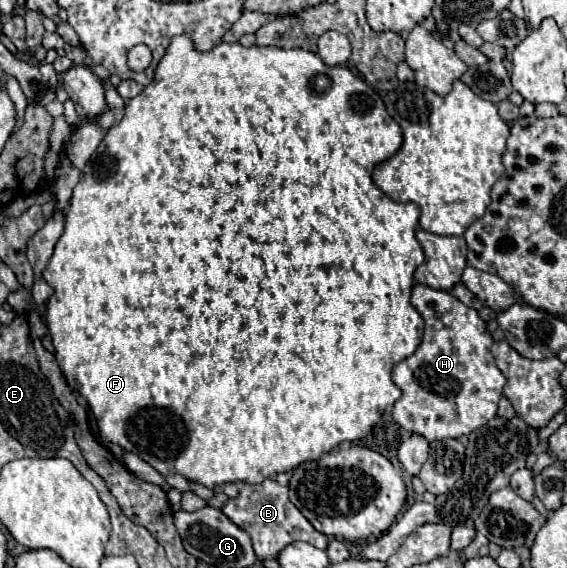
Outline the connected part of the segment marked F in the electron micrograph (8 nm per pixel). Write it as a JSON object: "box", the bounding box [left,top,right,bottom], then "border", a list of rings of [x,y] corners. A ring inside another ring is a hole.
{"box":[43,36,425,488],"border":[[[175,36],[159,62],[155,70],[155,78],[149,86],[143,88],[143,92],[135,98],[131,98],[125,106],[125,116],[119,122],[117,128],[111,128],[99,148],[93,152],[91,160],[85,164],[81,170],[81,180],[73,188],[73,196],[69,202],[69,212],[65,214],[65,230],[55,244],[55,252],[49,258],[43,278],[47,280],[49,286],[53,286],[53,296],[47,302],[47,328],[53,346],[55,346],[55,358],[61,366],[61,372],[65,374],[67,382],[71,384],[73,390],[77,390],[93,410],[99,426],[99,436],[103,440],[109,440],[117,446],[121,446],[127,452],[137,454],[141,460],[145,460],[149,466],[153,466],[161,476],[169,474],[181,474],[189,482],[197,482],[207,488],[223,486],[227,482],[247,482],[247,484],[261,484],[265,478],[271,478],[275,474],[293,470],[295,466],[307,462],[307,460],[319,460],[321,454],[329,452],[331,448],[339,446],[341,442],[349,440],[361,440],[365,438],[371,428],[379,422],[387,406],[393,406],[395,400],[401,396],[401,390],[393,384],[391,380],[391,370],[397,362],[405,360],[415,352],[415,348],[421,344],[423,336],[423,318],[419,312],[411,306],[411,288],[413,288],[413,272],[415,268],[425,260],[425,254],[415,238],[415,230],[419,226],[419,206],[413,202],[401,204],[393,202],[389,196],[385,196],[371,180],[373,168],[391,158],[403,142],[403,134],[399,124],[391,120],[391,116],[385,110],[383,100],[379,94],[367,86],[357,74],[353,74],[345,66],[327,66],[315,52],[293,48],[293,50],[283,50],[277,46],[251,46],[245,48],[239,42],[235,44],[217,44],[215,48],[207,52],[197,52],[193,48],[193,42],[187,36]]]}

